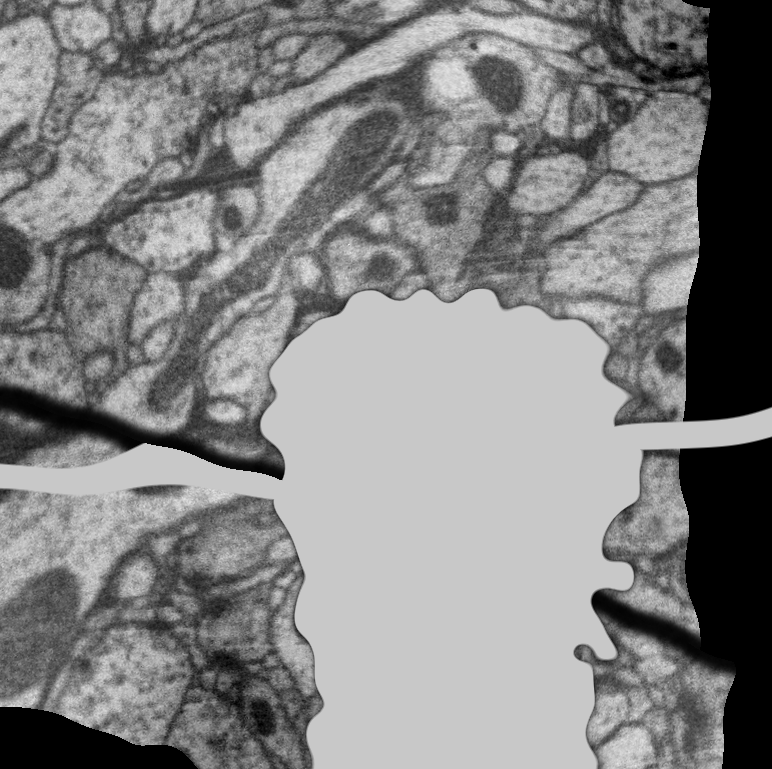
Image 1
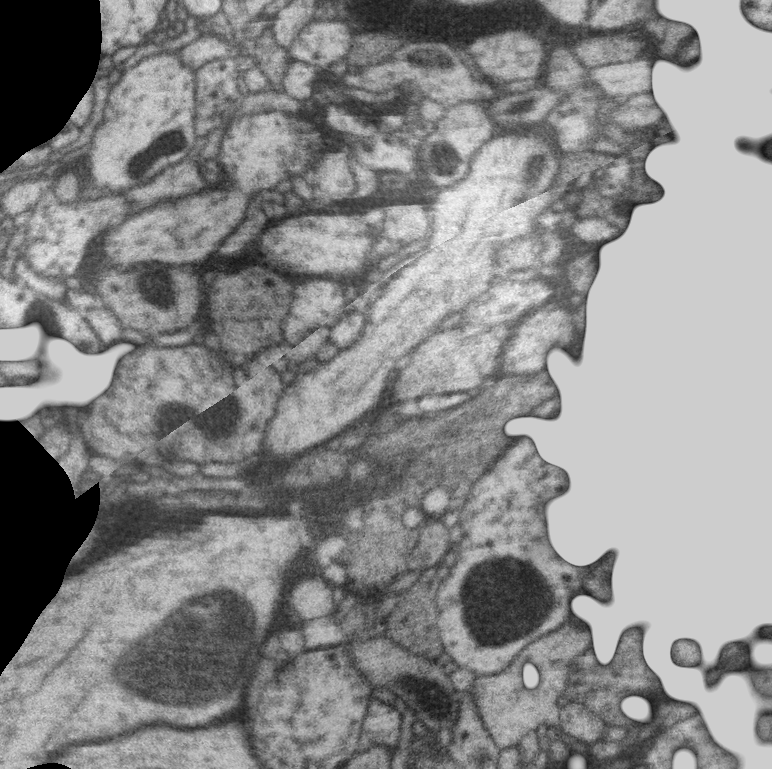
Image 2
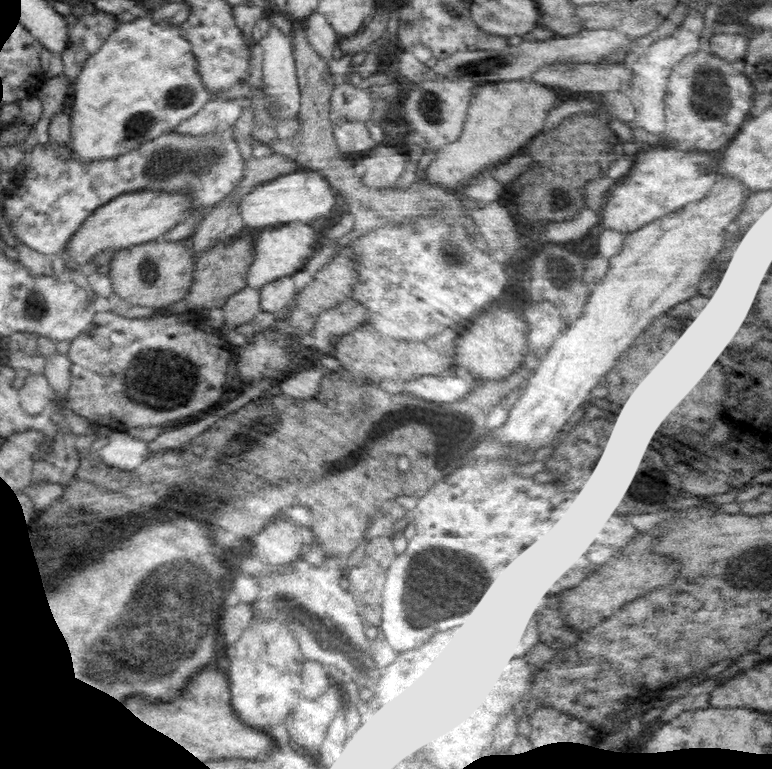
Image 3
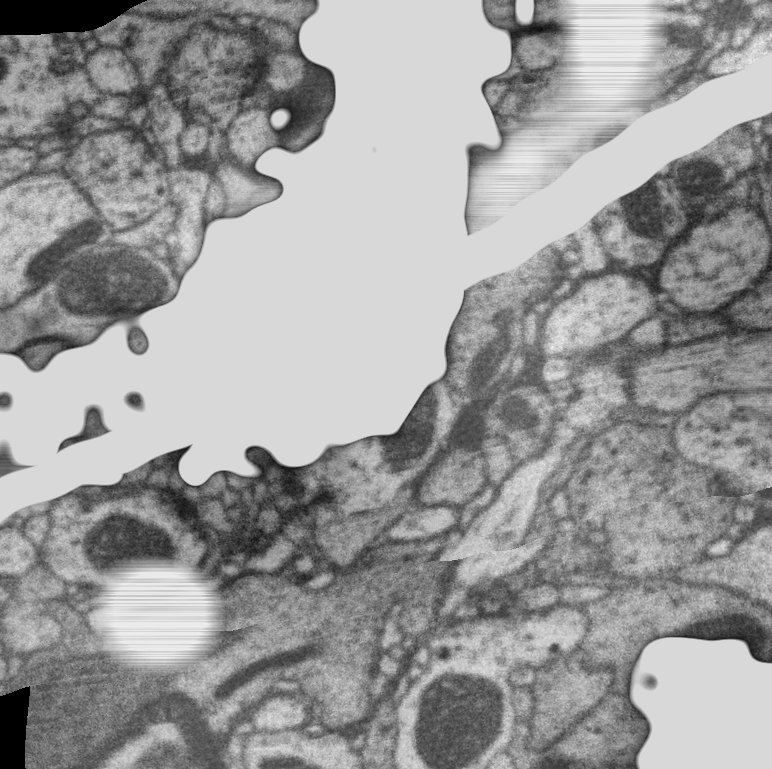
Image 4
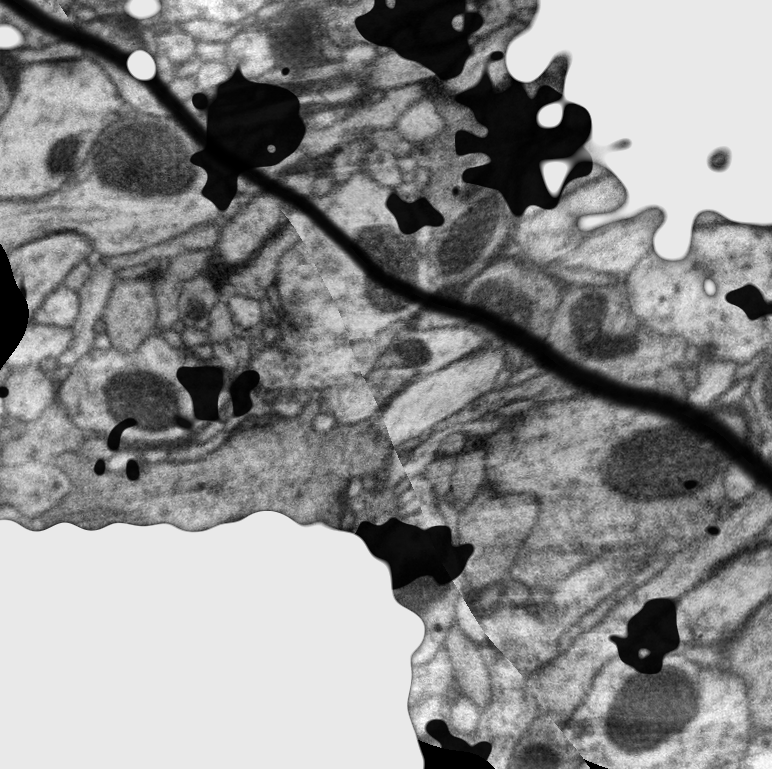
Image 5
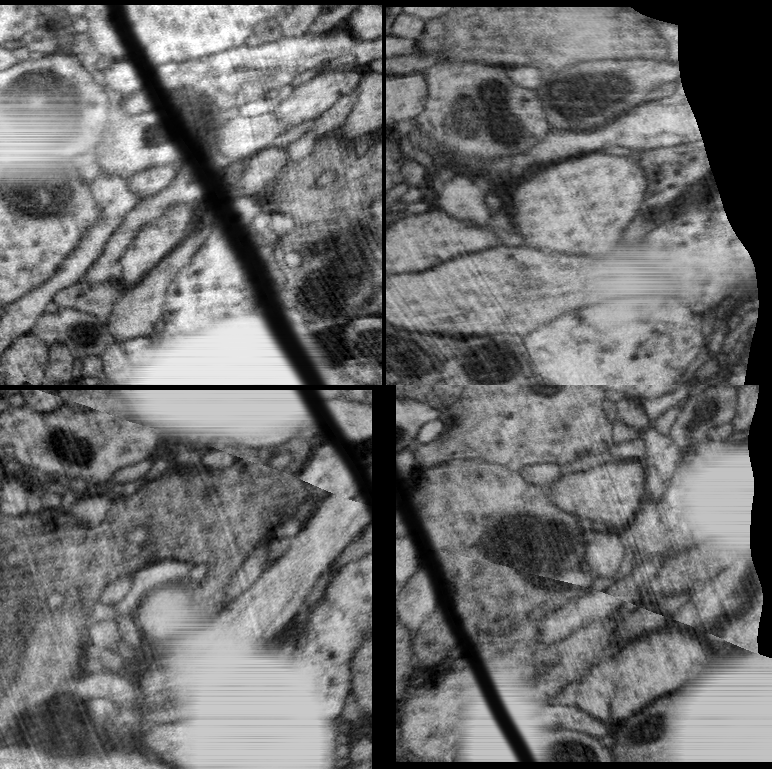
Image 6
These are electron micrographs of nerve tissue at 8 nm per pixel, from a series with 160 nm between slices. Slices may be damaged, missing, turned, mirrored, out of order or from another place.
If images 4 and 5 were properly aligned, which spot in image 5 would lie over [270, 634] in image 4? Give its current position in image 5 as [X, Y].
[245, 486]

